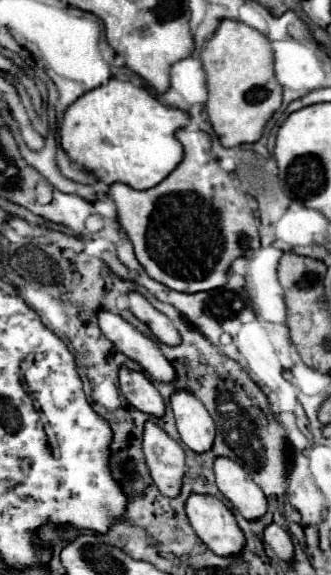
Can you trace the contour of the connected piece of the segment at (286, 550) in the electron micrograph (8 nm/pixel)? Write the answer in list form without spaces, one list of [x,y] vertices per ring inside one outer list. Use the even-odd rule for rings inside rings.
[[[277,523],[267,525],[263,529],[263,539],[277,555],[281,555],[281,559],[293,559],[293,543],[283,527],[279,527]]]

